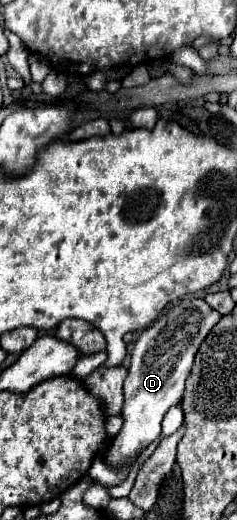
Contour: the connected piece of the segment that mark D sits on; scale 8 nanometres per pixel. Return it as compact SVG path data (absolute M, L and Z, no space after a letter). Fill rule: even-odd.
M184 298L140 334L132 350L132 364L126 378L126 410L122 410L124 426L110 444L110 452L104 460L106 464L118 466L160 438L162 418L170 408L180 404L198 346L206 340L218 320L220 314L206 306L204 298Z

